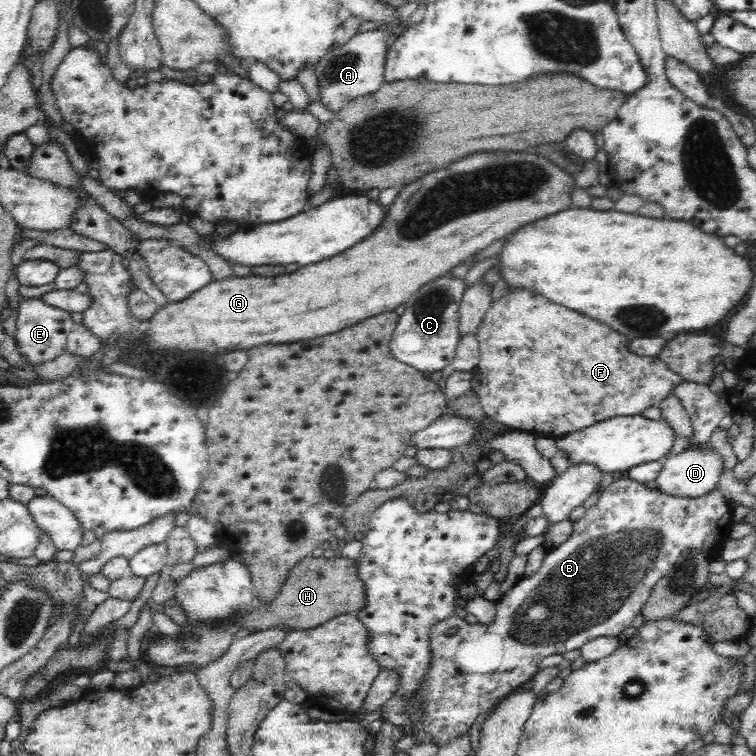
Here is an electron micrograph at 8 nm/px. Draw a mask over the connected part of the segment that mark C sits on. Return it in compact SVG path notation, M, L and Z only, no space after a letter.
M450 274L434 279L419 288L418 292L405 302L405 310L398 316L396 328L393 330L389 350L394 359L412 366L422 374L444 372L444 368L450 366L456 358L461 338L458 332L458 304L465 289L464 279L453 278Z

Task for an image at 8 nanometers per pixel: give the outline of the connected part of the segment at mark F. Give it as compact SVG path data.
M522 287L510 288L504 296L491 303L491 307L478 327L475 338L479 343L480 352L480 362L476 369L481 387L478 398L484 415L490 418L490 421L498 422L516 431L526 431L527 433L553 439L562 436L562 434L568 434L568 432L576 432L576 430L588 428L588 426L592 426L596 422L606 421L610 418L642 415L642 412L647 408L651 406L657 407L662 400L669 396L668 394L670 394L670 390L674 386L678 386L678 384L683 382L682 378L668 370L668 366L658 360L658 357L637 356L633 352L629 352L629 346L627 346L629 339L622 334L617 334L616 331L602 326L600 322L596 322L592 318L586 318L586 316L582 316L582 314L578 314L574 310L568 310L568 308L558 306L558 304L552 304L544 296Z

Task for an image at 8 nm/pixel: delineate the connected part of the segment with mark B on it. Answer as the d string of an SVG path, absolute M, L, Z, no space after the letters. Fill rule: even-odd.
M628 478L613 482L600 492L597 503L575 522L570 538L548 549L538 572L523 577L494 601L496 614L491 624L467 624L454 614L432 627L428 634L430 664L418 684L418 690L406 694L412 705L420 711L420 718L410 728L400 726L401 732L414 737L416 744L443 747L449 740L466 735L480 714L490 716L496 704L532 680L540 670L538 664L543 658L580 649L598 637L621 637L621 632L630 628L640 614L654 585L672 571L684 550L704 553L710 559L718 556L718 548L729 540L728 534L734 523L732 508L731 502L718 487L698 498L684 498L646 488L644 484ZM450 628L457 628L457 633L446 637L444 632Z

